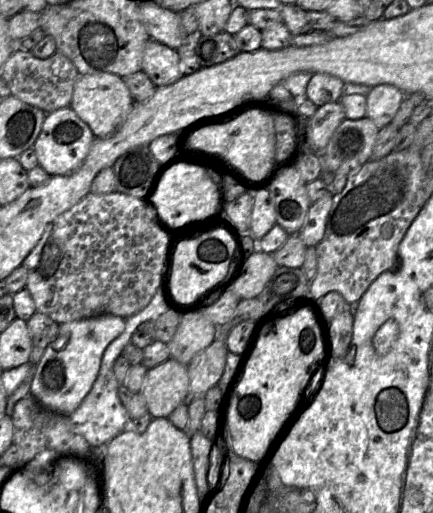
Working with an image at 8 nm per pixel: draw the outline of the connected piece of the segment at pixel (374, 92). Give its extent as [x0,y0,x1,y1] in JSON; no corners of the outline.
[367,84,405,129]

